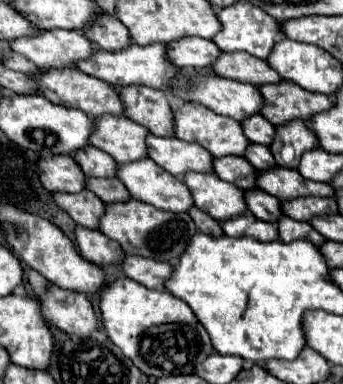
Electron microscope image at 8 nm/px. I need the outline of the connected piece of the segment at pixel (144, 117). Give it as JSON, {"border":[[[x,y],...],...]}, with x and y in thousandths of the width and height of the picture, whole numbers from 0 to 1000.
{"border":[[[420,224],[344,229],[367,276],[367,302],[426,328],[449,354],[507,359],[507,292],[472,234]]]}

